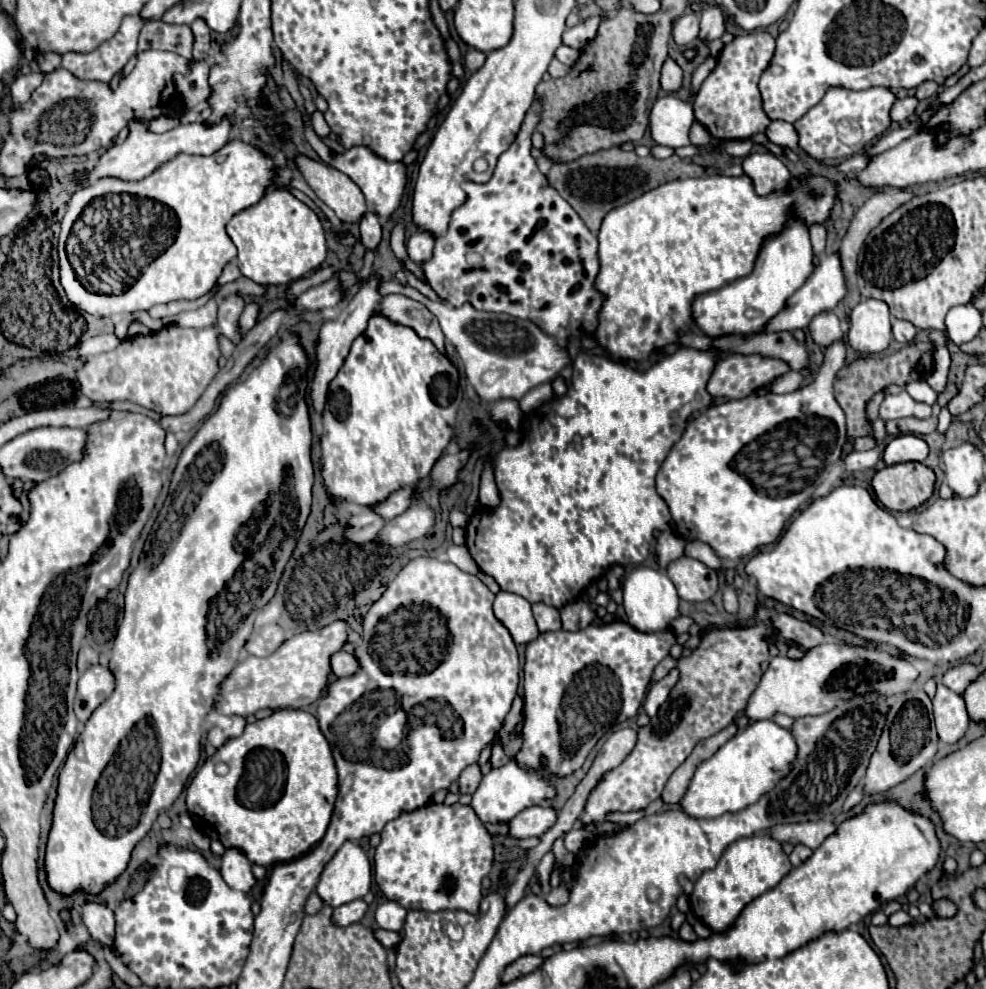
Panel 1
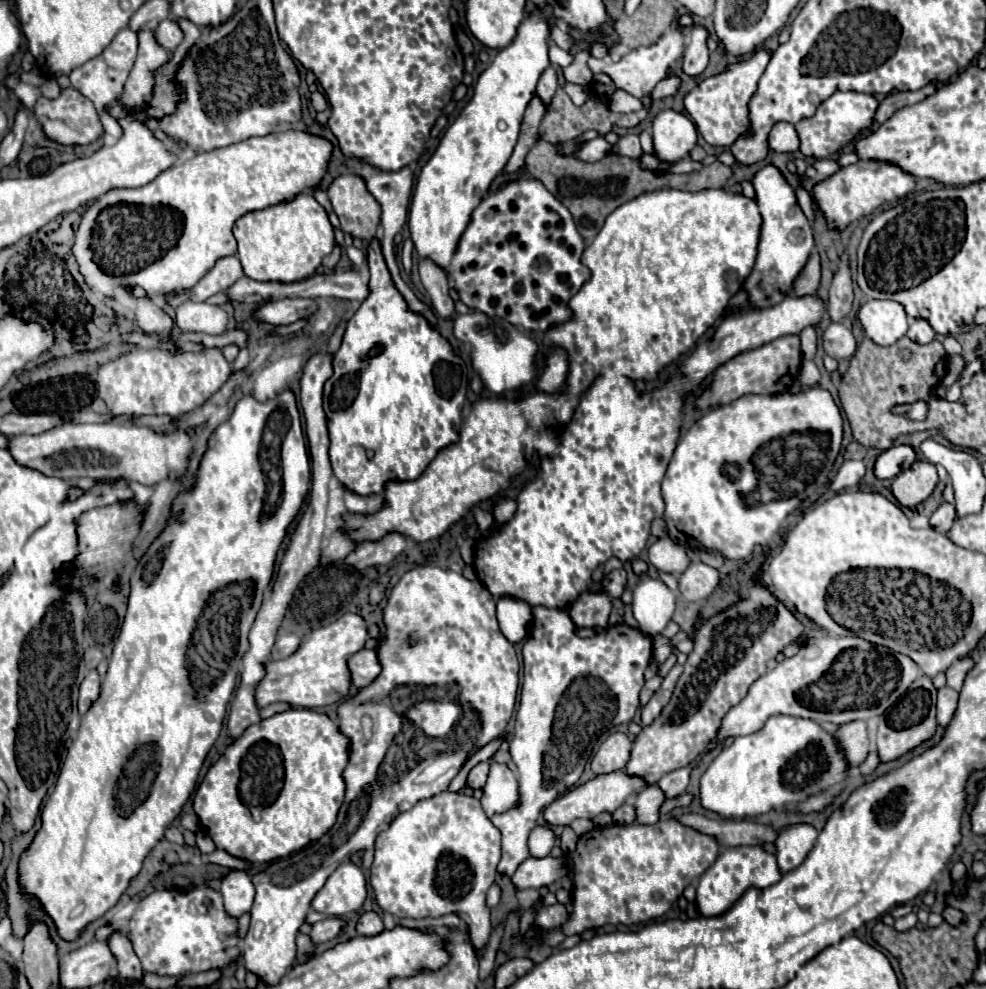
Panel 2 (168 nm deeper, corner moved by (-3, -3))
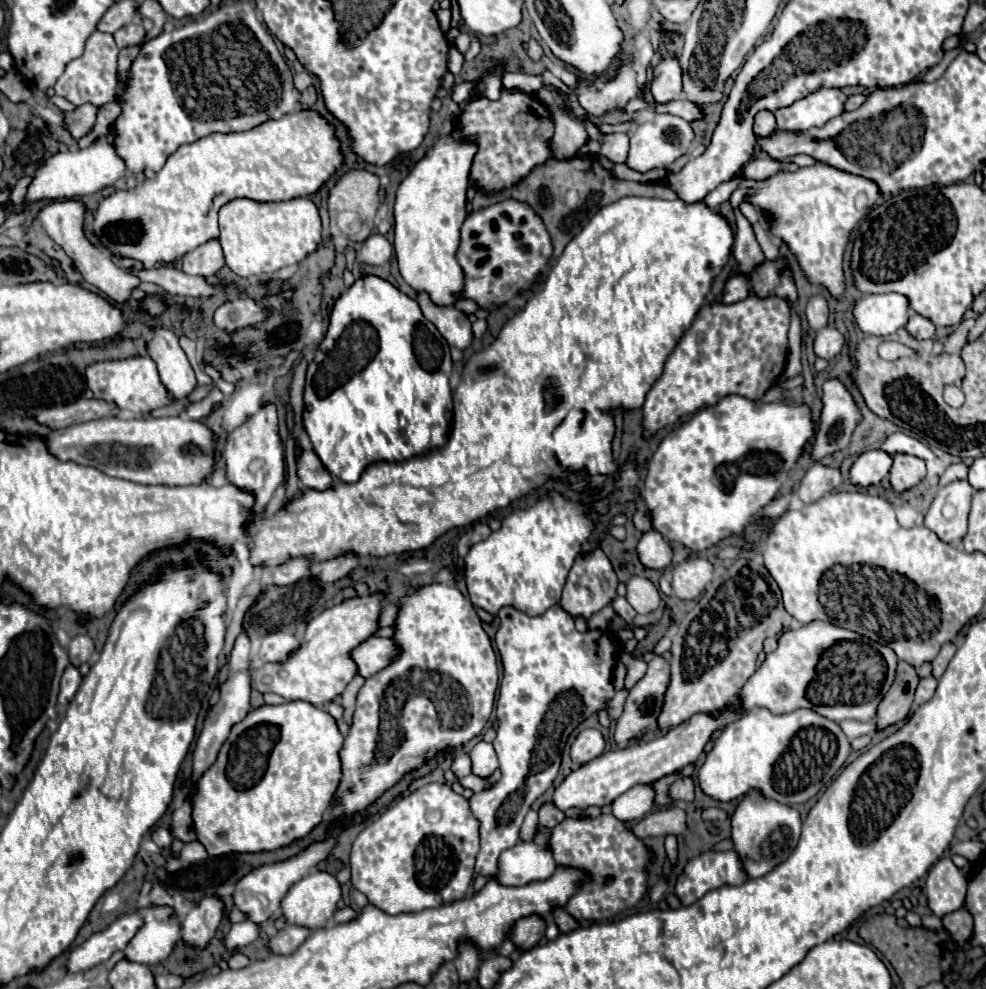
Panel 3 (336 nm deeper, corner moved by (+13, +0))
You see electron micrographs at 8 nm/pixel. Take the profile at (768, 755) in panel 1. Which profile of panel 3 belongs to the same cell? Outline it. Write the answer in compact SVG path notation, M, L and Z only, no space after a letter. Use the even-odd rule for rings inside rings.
M754 708L724 728L714 748L698 768L700 788L714 800L730 802L758 788L766 798L782 804L802 804L830 784L850 754L850 740L838 726L808 708L790 714L772 714Z

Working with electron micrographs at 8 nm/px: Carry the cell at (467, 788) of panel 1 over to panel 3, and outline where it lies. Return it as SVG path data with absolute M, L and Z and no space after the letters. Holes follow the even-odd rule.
M458 754L452 762L452 772L456 774L456 778L464 778L470 774L470 758L468 754Z

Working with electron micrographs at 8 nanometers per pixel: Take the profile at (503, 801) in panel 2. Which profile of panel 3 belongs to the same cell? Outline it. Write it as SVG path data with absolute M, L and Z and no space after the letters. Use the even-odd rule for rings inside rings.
M478 742L472 752L470 752L470 760L472 760L472 772L476 776L490 776L496 768L498 768L498 758L496 758L496 752L492 748L492 744L488 742Z

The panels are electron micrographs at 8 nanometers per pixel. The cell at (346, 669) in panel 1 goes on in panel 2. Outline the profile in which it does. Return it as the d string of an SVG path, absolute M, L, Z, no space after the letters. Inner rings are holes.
M360 649L358 653L354 653L348 659L348 669L350 669L350 679L352 679L354 687L362 689L362 687L370 685L378 677L378 673L380 673L376 651Z

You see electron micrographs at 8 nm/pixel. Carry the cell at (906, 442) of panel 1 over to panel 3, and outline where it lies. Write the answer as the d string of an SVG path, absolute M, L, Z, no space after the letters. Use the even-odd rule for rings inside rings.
M868 450L860 454L850 466L850 482L854 486L872 486L888 476L892 456L882 450Z

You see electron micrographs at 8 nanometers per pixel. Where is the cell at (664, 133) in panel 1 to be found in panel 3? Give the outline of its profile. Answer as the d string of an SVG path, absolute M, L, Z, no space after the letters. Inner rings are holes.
M658 114L652 122L640 124L634 136L630 136L630 152L626 158L626 166L640 174L654 170L654 168L666 168L676 158L688 152L692 140L694 140L694 130L686 120L678 116L670 116L670 114Z

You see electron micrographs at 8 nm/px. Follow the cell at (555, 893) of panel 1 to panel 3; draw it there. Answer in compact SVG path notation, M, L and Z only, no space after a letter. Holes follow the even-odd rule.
M528 916L516 922L512 930L512 942L518 950L528 950L540 942L546 932L546 922L540 916Z

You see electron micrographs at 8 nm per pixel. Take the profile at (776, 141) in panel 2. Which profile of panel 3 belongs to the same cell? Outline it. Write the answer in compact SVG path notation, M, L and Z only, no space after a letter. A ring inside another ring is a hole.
M768 110L758 112L756 118L754 118L754 134L756 136L770 136L774 130L776 130L774 114L768 112Z

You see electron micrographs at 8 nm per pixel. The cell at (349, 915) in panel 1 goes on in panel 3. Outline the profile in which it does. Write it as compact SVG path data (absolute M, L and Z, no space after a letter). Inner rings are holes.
M284 926L274 938L268 940L268 948L274 954L292 954L308 936L308 928L302 926Z

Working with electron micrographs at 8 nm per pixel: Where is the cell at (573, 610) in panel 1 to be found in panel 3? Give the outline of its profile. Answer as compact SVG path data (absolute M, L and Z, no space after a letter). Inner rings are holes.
M596 548L594 552L588 552L574 560L574 566L568 574L560 604L568 614L584 616L588 620L592 614L596 614L604 606L608 606L616 598L616 586L618 586L618 578L616 578L616 572L614 572L610 560L606 558L606 554L600 548Z

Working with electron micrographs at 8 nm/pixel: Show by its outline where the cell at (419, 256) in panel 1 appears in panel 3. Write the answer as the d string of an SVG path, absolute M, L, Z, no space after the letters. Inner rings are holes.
M418 294L418 304L424 316L438 328L450 346L464 350L472 344L470 320L464 312L456 310L454 306L436 306L430 302L428 294Z

